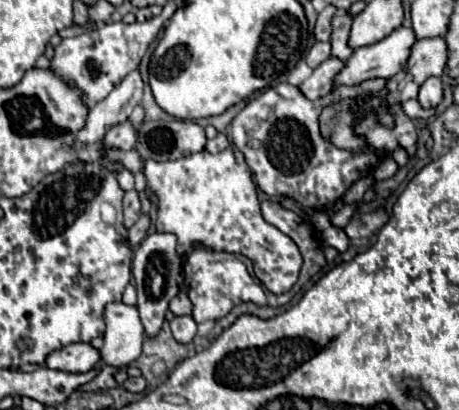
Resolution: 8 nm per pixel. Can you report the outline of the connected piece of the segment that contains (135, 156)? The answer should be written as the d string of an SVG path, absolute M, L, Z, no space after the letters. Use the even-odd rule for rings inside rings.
M131 149L131 151L111 151L111 153L109 153L109 157L111 157L111 159L121 161L121 163L125 165L125 169L127 169L127 171L131 171L133 175L135 175L135 173L139 173L139 171L141 171L141 167L143 167L141 157L139 157L139 153L137 153L135 149Z

